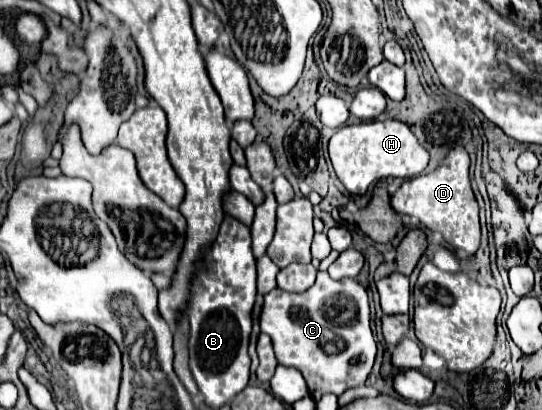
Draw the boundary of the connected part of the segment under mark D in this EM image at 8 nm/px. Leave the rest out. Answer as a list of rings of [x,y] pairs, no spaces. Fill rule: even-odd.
[[[463,146],[453,148],[445,162],[431,174],[421,174],[403,182],[403,186],[391,196],[391,206],[397,214],[415,216],[429,230],[441,232],[451,248],[465,250],[467,254],[477,252],[481,240],[479,206],[469,182],[469,154]]]

